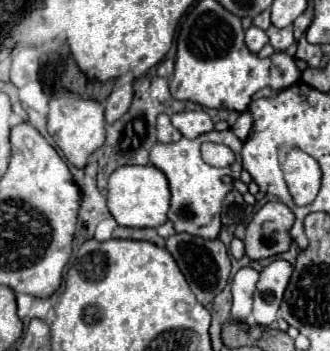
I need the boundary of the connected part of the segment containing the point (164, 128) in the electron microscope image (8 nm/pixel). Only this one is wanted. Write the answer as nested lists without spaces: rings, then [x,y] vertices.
[[[161,114],[157,118],[157,140],[163,144],[171,144],[171,142],[177,142],[179,138],[181,138],[181,132],[171,124],[167,114]]]

